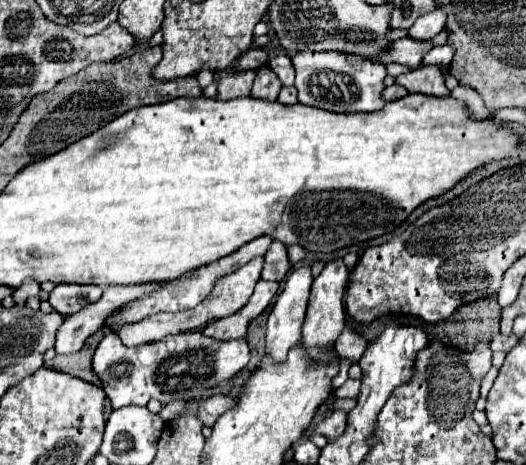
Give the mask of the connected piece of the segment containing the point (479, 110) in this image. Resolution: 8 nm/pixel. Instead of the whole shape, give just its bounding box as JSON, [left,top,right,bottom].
[449,86,489,120]

